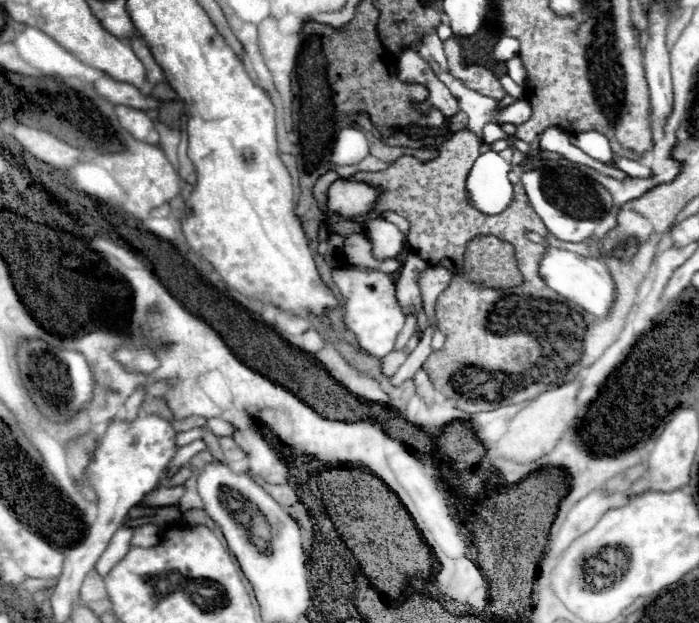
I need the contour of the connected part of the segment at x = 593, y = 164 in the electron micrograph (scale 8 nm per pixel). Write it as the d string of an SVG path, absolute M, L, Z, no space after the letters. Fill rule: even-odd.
M552 126L552 128L546 128L546 130L542 132L540 148L542 148L542 150L548 150L548 152L556 152L556 154L564 156L564 158L570 160L570 162L590 166L590 168L594 168L594 170L606 174L606 176L612 176L612 178L626 178L626 174L624 174L622 170L612 168L612 166L608 166L608 164L602 164L602 162L598 162L598 160L586 156L580 148L572 146L570 140L568 140L568 134L562 132L562 128L554 128L554 126Z

